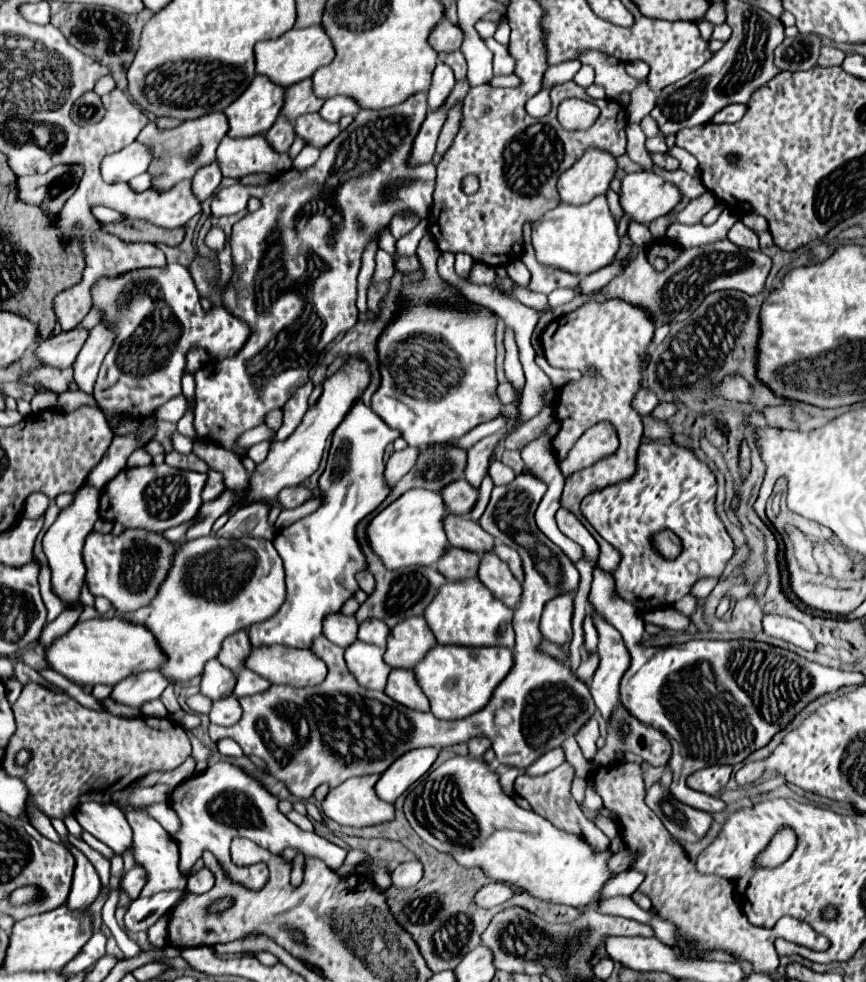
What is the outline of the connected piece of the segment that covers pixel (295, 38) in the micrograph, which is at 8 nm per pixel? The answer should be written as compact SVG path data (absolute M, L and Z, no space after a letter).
M311 25L311 27L303 27L303 29L293 27L277 39L259 41L255 45L257 73L267 75L269 79L273 79L275 83L279 83L283 87L289 87L297 81L311 77L319 67L329 65L333 61L333 57L335 57L335 47L333 47L329 35L325 33L323 25Z

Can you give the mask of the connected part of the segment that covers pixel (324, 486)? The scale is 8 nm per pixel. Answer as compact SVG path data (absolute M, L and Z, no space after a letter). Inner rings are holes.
M361 401L347 413L347 419L333 431L333 445L323 475L319 477L321 507L311 515L281 529L273 537L273 545L283 559L287 573L287 599L279 613L267 623L257 623L249 629L253 647L261 645L289 645L305 647L313 645L313 639L323 631L325 615L339 613L343 603L359 589L355 575L367 571L365 555L359 547L355 529L361 519L373 513L391 493L391 485L385 479L383 449L387 443L401 437L397 429L391 429Z

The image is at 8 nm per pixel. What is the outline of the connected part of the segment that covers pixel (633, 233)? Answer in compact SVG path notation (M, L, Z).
M635 221L629 225L629 237L639 247L649 247L655 241L649 227L643 227L641 223L635 223Z

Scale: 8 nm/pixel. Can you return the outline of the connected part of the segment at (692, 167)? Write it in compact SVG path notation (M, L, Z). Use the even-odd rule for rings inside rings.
M673 147L671 151L667 151L669 155L675 155L680 163L680 168L693 176L699 175L698 161L695 157L691 157L691 153L679 149L679 147Z

